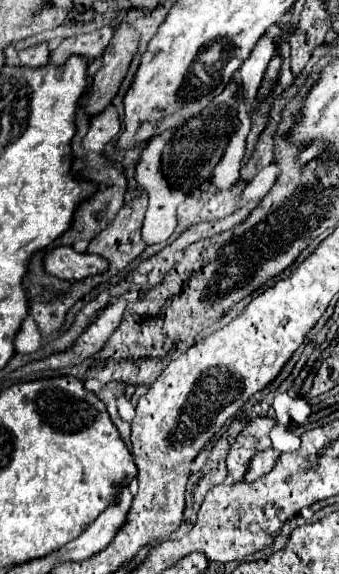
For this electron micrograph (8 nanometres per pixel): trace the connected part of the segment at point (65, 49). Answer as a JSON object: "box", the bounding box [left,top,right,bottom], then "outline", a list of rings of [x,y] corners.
{"box":[52,26,114,64],"outline":[[[106,26],[102,30],[90,32],[90,34],[80,34],[74,38],[66,38],[56,50],[52,50],[52,62],[54,64],[64,64],[68,60],[68,56],[72,54],[80,54],[86,56],[88,60],[94,60],[102,54],[102,50],[106,48],[106,44],[112,40],[114,36],[112,26]]]}

